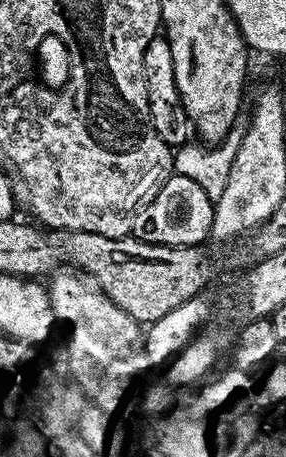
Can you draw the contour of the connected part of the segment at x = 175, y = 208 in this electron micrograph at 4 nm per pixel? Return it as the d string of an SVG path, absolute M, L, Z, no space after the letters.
M175 173L159 188L157 195L153 195L153 199L146 201L136 211L130 236L138 241L165 247L199 247L204 244L203 240L211 237L214 214L215 202L205 195L205 191L201 191L201 186L193 183L193 179L185 179L185 175Z

